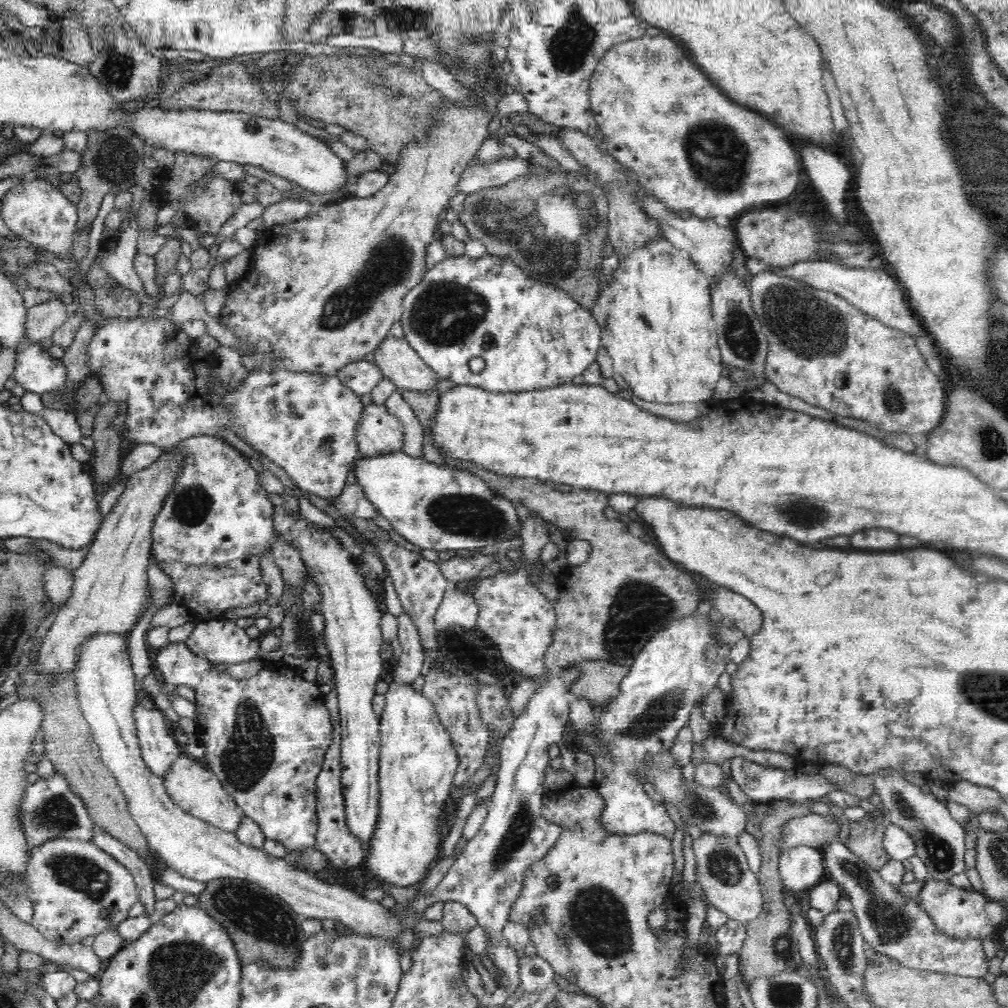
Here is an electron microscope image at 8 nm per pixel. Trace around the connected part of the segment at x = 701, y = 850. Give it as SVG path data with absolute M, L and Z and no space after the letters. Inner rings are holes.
M704 832L700 838L693 840L693 852L697 880L706 891L710 904L725 912L730 919L738 919L745 924L760 917L764 912L764 893L758 875L750 870L738 837L711 836Z

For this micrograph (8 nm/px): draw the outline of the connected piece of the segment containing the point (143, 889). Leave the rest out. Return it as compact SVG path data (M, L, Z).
M94 828L94 838L92 841L99 846L104 852L111 854L118 862L121 862L135 878L139 890L139 899L146 907L146 915L154 915L154 889L152 888L157 881L154 878L148 863L128 845L120 842L112 835Z

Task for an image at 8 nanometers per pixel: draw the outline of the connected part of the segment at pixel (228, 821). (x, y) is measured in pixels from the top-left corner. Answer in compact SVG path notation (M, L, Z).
M184 753L180 754L176 764L172 766L171 774L164 778L164 785L170 793L170 797L182 810L188 811L192 816L208 822L217 829L236 833L242 818L245 816L245 812L228 794L218 775L205 769L196 759L190 758Z

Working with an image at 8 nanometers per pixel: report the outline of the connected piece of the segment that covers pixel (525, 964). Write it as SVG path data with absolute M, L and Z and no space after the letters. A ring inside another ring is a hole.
M524 956L519 964L519 982L525 992L544 992L553 982L555 971L542 956Z

